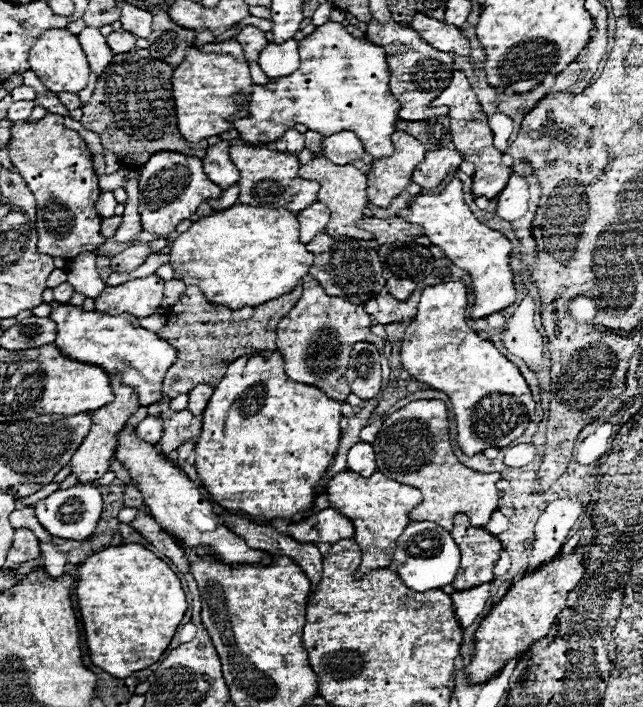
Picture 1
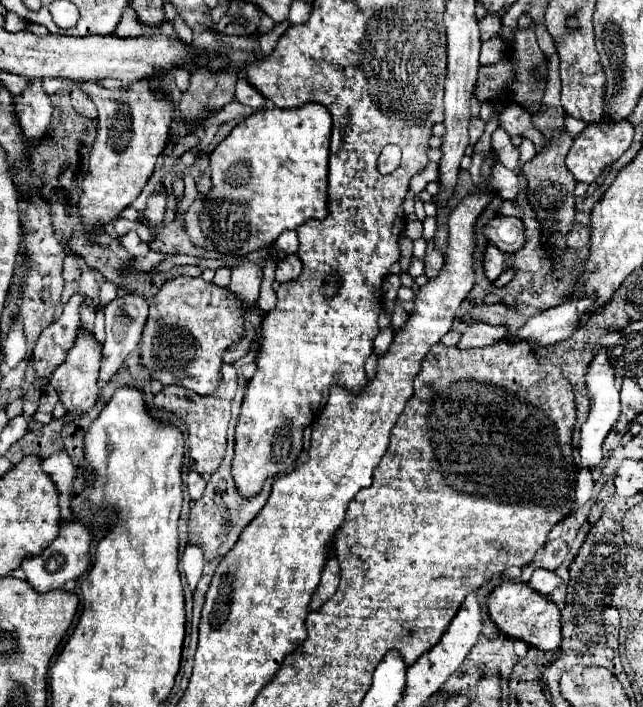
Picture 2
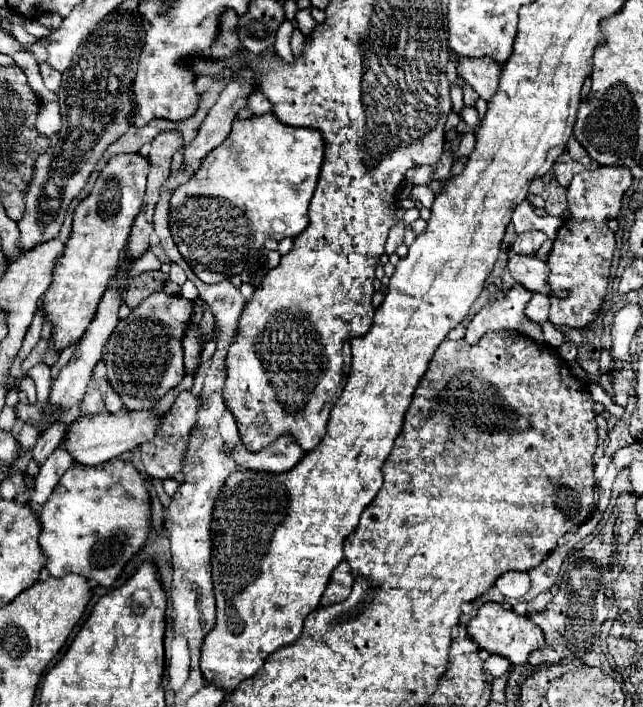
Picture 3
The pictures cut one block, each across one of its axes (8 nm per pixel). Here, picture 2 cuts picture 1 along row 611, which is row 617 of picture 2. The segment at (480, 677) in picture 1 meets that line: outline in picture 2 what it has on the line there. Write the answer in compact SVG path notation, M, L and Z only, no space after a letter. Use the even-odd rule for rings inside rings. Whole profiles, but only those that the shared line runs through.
M502 582L488 596L488 614L494 624L510 638L518 638L528 642L540 650L556 650L562 642L562 612L560 608L540 592L532 590L526 582Z

